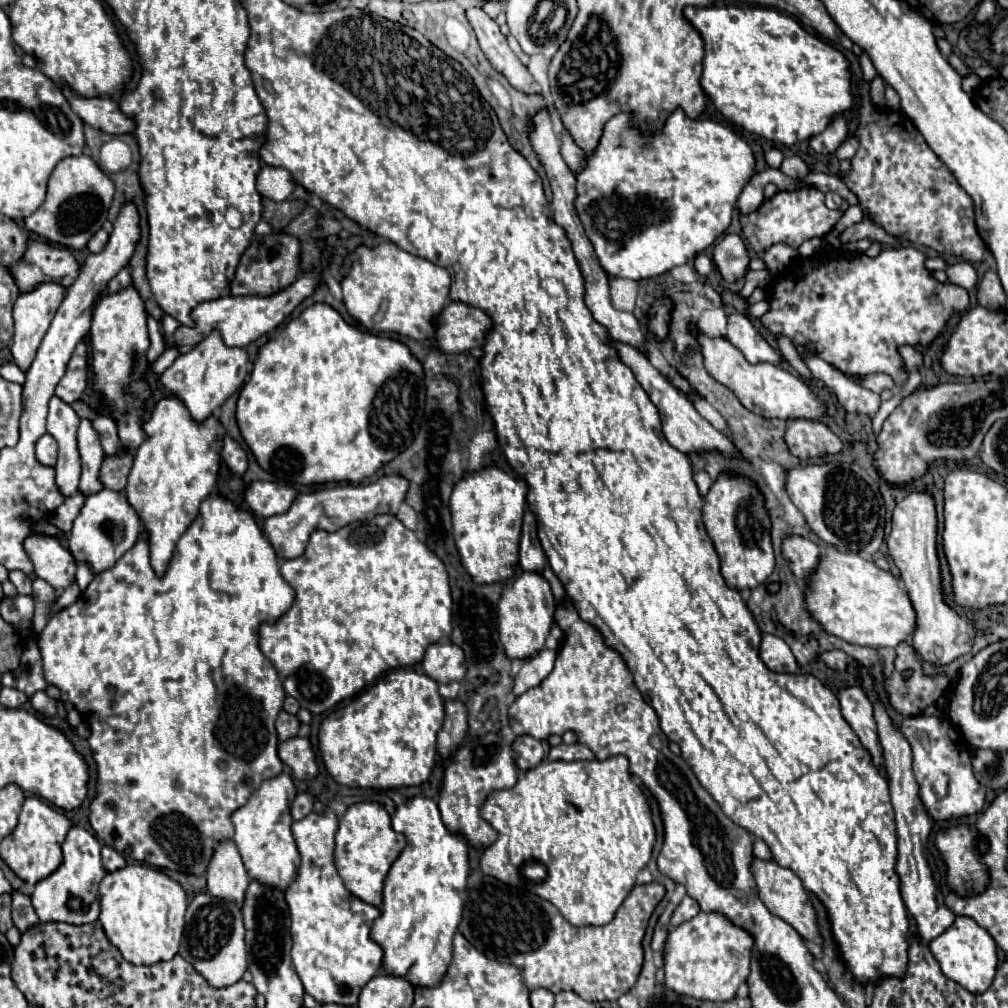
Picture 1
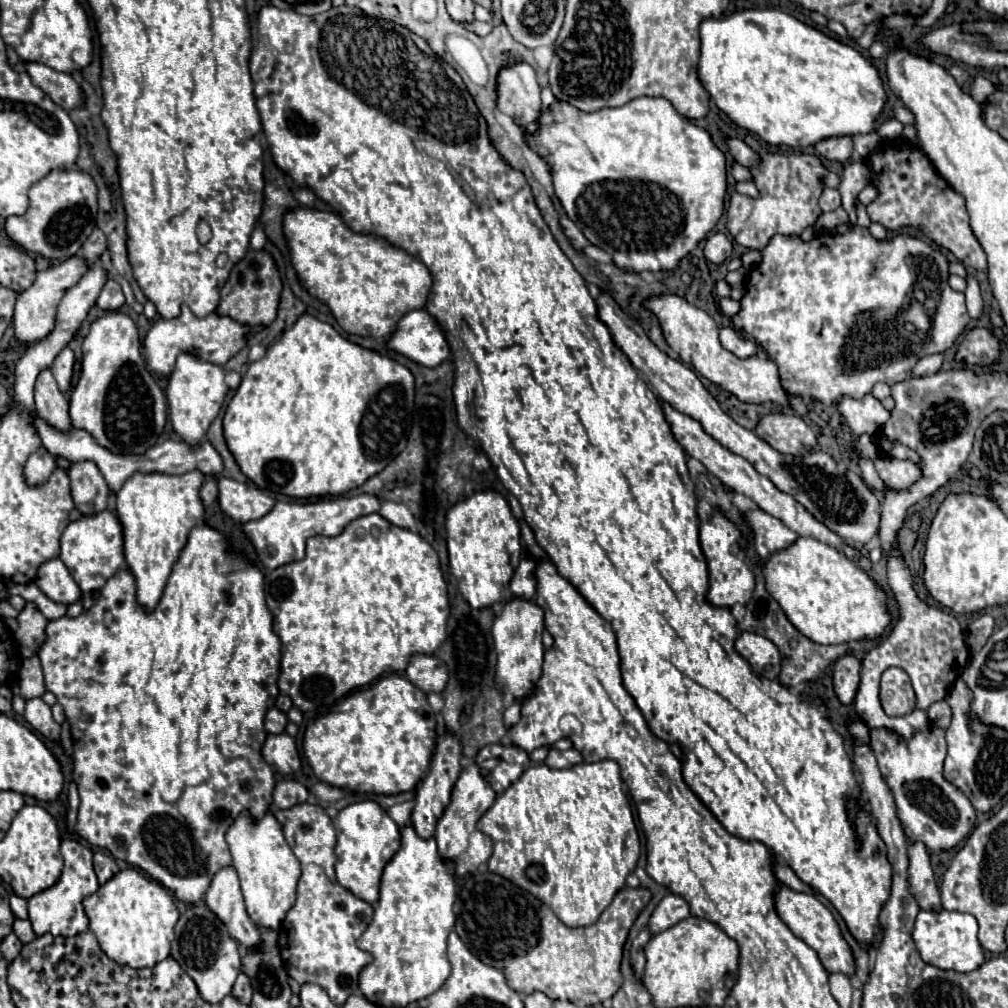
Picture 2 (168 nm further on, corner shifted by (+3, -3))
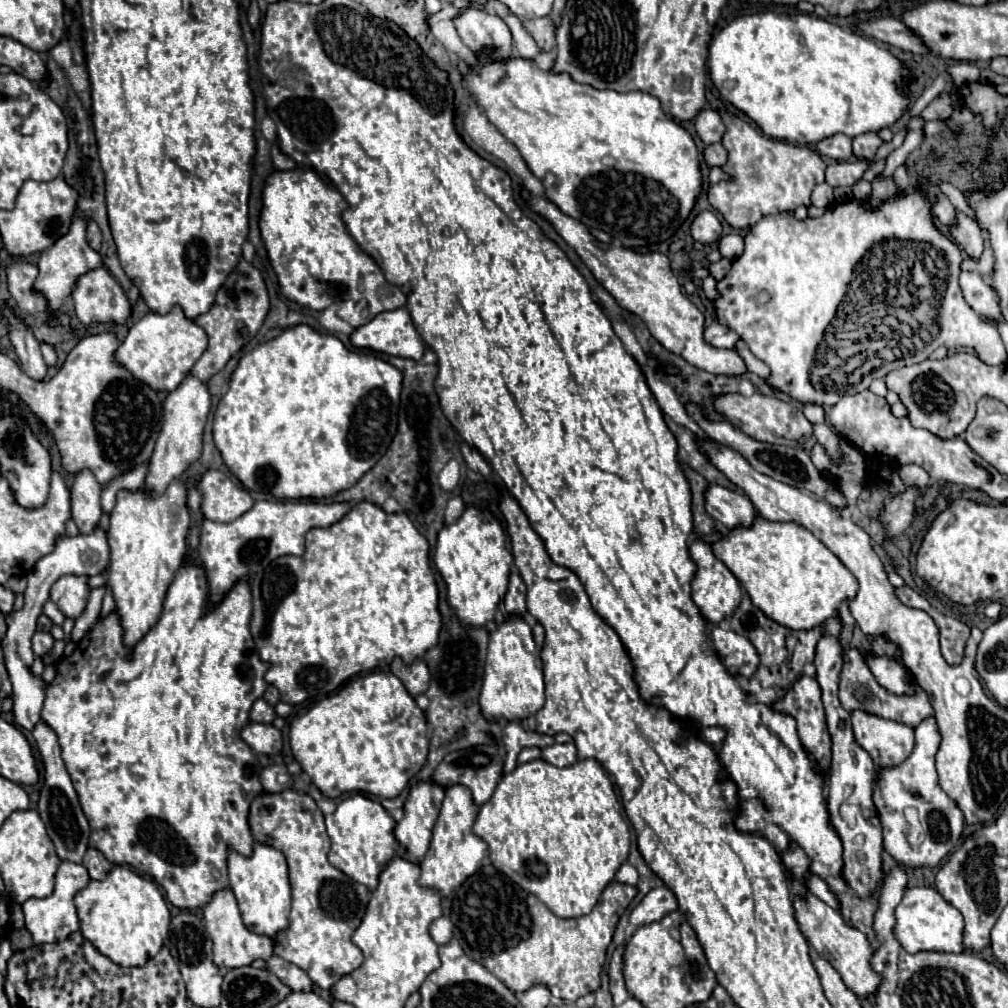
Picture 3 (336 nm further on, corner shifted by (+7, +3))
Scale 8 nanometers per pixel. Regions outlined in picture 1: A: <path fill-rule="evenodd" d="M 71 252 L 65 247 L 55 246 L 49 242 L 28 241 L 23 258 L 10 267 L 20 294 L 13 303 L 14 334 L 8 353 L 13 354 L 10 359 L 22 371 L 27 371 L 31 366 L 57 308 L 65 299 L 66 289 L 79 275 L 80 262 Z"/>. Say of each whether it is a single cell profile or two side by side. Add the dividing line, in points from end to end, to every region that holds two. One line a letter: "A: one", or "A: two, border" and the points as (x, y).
A: two, border (66, 288), (61, 283), (55, 281), (42, 281), (31, 289), (20, 293)

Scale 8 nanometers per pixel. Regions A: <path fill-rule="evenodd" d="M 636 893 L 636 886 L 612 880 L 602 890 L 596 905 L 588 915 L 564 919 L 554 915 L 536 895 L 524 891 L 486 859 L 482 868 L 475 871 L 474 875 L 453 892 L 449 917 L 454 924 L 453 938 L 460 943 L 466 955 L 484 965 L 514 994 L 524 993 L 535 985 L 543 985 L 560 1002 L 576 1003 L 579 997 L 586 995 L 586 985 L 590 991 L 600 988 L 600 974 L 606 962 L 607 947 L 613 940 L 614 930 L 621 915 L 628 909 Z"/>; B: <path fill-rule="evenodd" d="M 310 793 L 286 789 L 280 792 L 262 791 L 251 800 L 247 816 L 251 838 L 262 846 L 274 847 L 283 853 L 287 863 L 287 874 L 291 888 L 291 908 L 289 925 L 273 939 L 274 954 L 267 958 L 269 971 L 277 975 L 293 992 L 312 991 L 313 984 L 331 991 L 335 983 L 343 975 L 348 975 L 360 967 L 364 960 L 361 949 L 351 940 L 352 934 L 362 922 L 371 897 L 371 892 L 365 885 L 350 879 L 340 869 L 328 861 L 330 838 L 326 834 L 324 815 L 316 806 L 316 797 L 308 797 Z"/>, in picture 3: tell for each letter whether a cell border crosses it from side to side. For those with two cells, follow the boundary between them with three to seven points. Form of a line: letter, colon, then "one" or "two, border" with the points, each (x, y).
A: one
B: two, border (274, 954), (288, 960), (295, 966), (299, 966), (313, 983)

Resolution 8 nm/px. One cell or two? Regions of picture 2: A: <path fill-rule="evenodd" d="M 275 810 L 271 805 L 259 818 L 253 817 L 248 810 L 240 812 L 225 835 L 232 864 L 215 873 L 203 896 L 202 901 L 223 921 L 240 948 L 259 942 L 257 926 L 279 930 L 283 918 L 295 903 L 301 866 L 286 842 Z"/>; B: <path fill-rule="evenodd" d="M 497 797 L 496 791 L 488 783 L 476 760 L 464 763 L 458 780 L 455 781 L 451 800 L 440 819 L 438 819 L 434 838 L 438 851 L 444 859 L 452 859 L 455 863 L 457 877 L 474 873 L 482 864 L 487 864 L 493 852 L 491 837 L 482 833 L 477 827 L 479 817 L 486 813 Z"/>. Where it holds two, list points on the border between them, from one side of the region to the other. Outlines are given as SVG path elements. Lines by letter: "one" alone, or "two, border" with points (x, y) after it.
A: two, border (231, 866), (235, 868), (239, 879), (245, 911), (249, 918), (257, 925)
B: one

